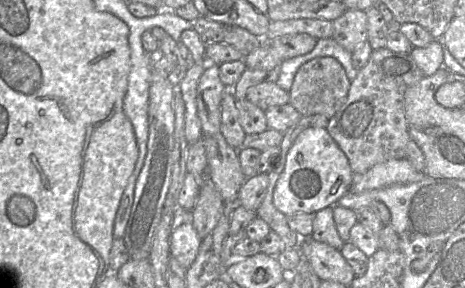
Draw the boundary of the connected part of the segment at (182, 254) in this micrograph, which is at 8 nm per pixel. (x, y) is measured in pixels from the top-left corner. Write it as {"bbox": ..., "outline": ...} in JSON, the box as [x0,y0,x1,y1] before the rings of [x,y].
{"bbox":[170,220,202,269],"outline":[[[184,220],[171,233],[170,254],[188,269],[196,260],[202,240],[192,221]]]}

